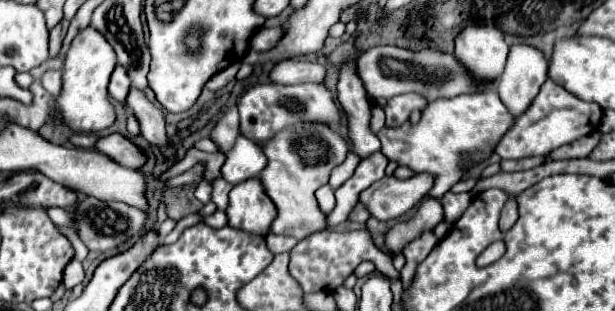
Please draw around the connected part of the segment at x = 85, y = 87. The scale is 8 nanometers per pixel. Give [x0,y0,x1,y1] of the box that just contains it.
[55,25,117,133]

